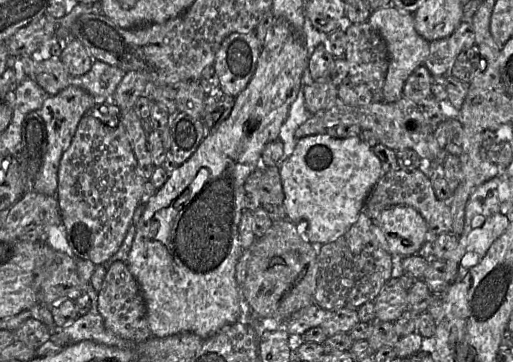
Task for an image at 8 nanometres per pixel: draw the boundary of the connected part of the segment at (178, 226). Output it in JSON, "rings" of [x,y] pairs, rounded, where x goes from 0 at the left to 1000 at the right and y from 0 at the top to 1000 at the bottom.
{"rings":[[[534,44],[528,88],[509,135],[497,199],[480,243],[458,268],[456,293],[446,320],[417,359],[407,362],[372,434],[331,478],[322,508],[300,539],[283,550],[281,586],[265,622],[263,657],[246,729],[277,809],[296,928],[322,934],[349,920],[370,917],[394,936],[402,936],[437,901],[458,892],[470,878],[470,804],[460,773],[460,732],[474,696],[466,663],[466,616],[478,580],[478,503],[491,475],[513,459],[509,453],[509,425],[517,403],[530,390],[542,387],[548,348],[558,331],[565,293],[589,240],[591,199],[598,182],[600,141],[585,105],[585,94],[561,58],[540,52]]]}

